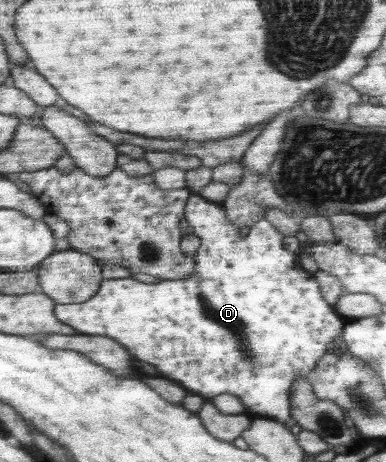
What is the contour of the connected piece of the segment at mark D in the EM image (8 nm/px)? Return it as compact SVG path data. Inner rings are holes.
M193 193L188 200L186 200L186 206L184 206L184 218L186 219L186 222L192 227L192 232L195 236L198 236L201 241L201 246L198 248L198 251L195 253L195 264L197 266L195 267L194 274L190 276L190 278L186 278L186 280L162 280L158 283L144 283L140 282L136 279L130 278L122 278L122 279L104 279L102 280L101 288L99 289L99 292L96 292L92 298L90 298L86 302L77 303L77 304L57 304L54 306L54 315L58 317L59 321L62 321L66 324L69 324L70 326L74 327L76 331L78 331L81 334L84 335L94 335L94 336L108 336L108 338L112 338L112 340L116 340L116 342L120 342L124 348L127 348L128 352L132 354L132 358L135 360L138 360L140 362L145 362L146 364L150 364L150 366L154 366L160 374L163 374L163 376L170 376L172 380L178 380L180 384L184 384L184 388L188 392L198 392L198 394L202 394L202 396L218 396L222 394L230 394L237 396L240 399L240 402L243 404L244 407L246 407L246 410L250 415L260 415L260 416L267 416L270 419L275 419L278 422L285 423L287 421L290 421L292 418L292 414L290 414L290 387L292 387L292 383L296 381L296 379L302 379L302 377L311 378L312 376L312 369L313 367L321 360L322 356L327 354L327 349L331 346L332 341L338 337L345 324L345 319L341 317L338 312L334 309L334 305L328 304L326 300L322 297L320 288L318 287L318 282L316 278L314 278L313 274L308 272L308 270L302 268L300 260L298 258L298 255L294 252L289 252L288 250L285 250L282 244L283 235L278 232L278 229L276 229L268 219L260 219L256 224L254 224L254 227L251 227L250 230L248 230L248 235L246 238L242 238L240 236L240 229L238 229L236 226L233 226L232 224L228 223L228 220L226 220L226 210L222 203L216 203L216 202L210 202L210 200L206 200L206 198L202 198L198 193Z

